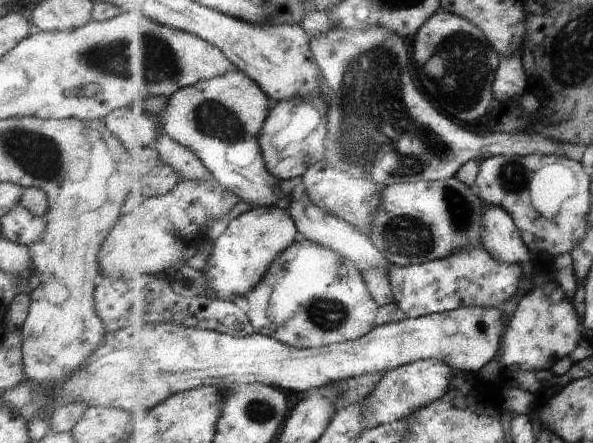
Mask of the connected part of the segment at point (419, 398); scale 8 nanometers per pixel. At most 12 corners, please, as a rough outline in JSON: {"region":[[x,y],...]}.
{"region":[[438,360],[389,371],[367,401],[369,427],[442,399],[456,371]]}

